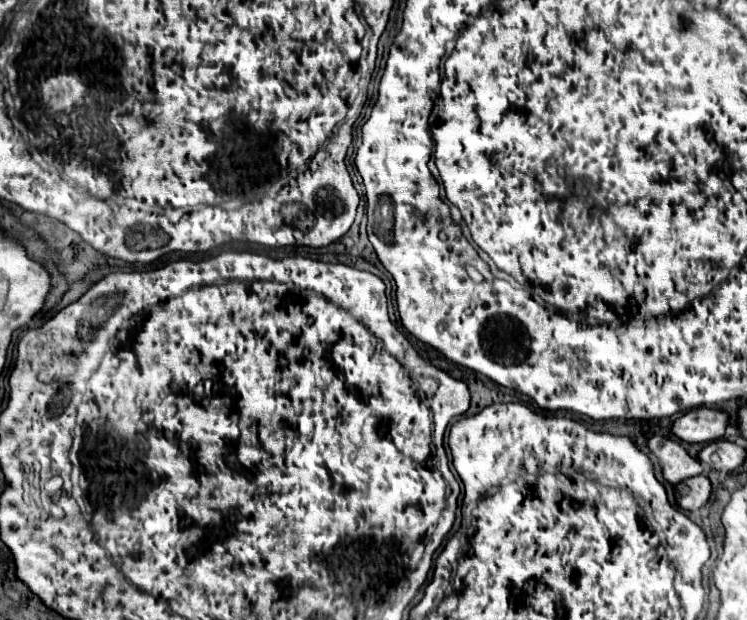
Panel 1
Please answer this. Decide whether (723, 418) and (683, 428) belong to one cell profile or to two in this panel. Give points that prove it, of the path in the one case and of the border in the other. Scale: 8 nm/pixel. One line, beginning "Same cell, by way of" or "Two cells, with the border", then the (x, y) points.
Same cell, by way of (706, 435)

